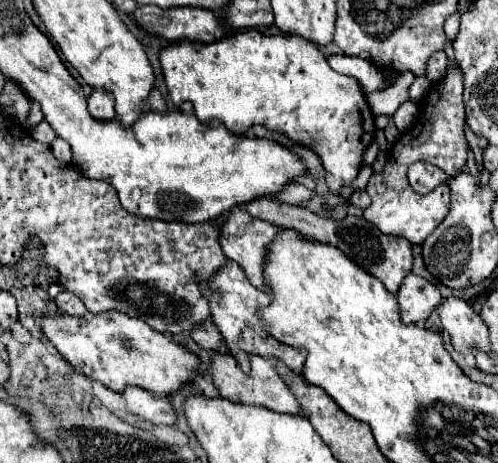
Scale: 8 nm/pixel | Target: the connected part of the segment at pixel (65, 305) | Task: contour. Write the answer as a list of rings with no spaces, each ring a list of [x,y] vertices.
[[[65,290],[55,298],[55,302],[57,302],[61,314],[69,314],[69,316],[85,316],[87,314],[87,308],[81,304],[81,300]]]

